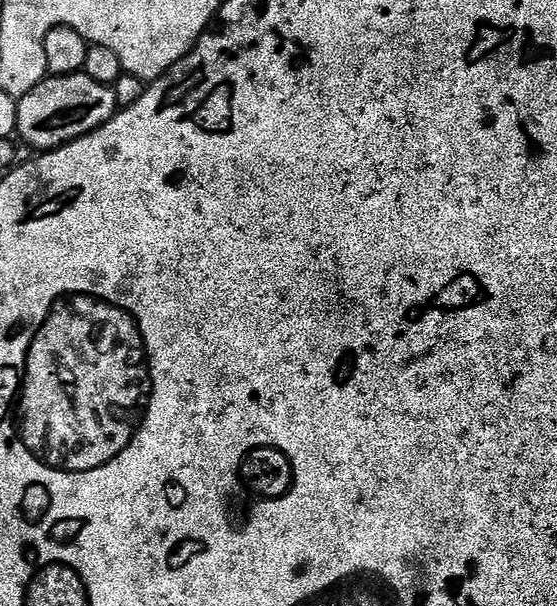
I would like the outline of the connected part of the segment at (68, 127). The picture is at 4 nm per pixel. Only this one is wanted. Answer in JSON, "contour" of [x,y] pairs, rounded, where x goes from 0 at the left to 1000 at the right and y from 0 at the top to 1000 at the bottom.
{"contour":[[[147,120],[138,124],[95,124],[72,130],[65,144],[32,165],[31,206],[32,228],[65,243],[65,251],[95,249],[115,243],[133,229],[172,216],[194,203],[208,186],[205,142],[167,134],[167,127]]]}

